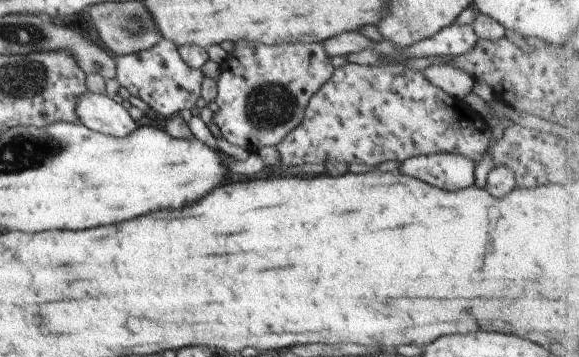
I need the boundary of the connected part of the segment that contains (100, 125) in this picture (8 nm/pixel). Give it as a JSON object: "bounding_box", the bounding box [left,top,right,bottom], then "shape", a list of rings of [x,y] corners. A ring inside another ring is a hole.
{"bounding_box":[74,91,137,137],"shape":[[[84,91],[78,99],[76,99],[76,107],[74,107],[78,122],[84,127],[95,132],[112,137],[126,137],[136,129],[137,122],[130,118],[127,109],[122,107],[120,103],[116,103],[110,99],[105,93],[92,93],[92,91]]]}

